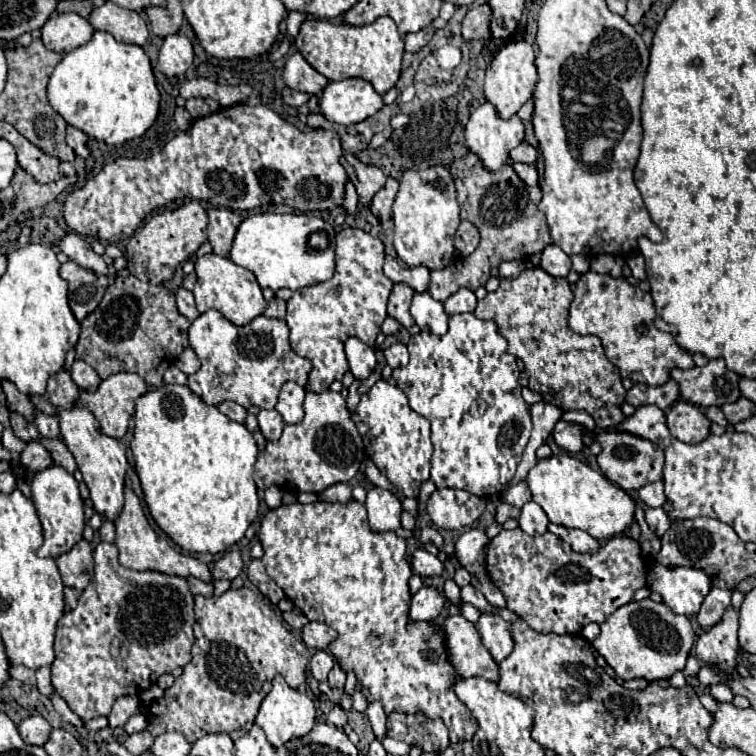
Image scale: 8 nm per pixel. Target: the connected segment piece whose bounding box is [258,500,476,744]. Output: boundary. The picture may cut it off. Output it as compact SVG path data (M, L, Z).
M352 500L348 504L284 504L270 510L260 528L260 544L264 548L262 562L266 572L284 590L286 598L304 612L308 620L318 620L332 626L340 636L328 646L342 670L354 670L368 702L380 698L386 712L422 712L428 718L442 718L450 730L450 742L470 740L476 732L476 722L470 710L456 698L452 682L456 672L446 660L444 632L430 622L410 622L410 564L406 560L406 540L394 532L372 532L366 520L364 504Z

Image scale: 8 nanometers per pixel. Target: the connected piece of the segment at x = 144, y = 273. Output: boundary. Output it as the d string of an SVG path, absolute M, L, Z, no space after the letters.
M194 198L186 200L174 210L164 210L152 216L146 226L138 230L134 238L130 238L126 244L126 260L130 274L152 284L162 284L164 280L170 280L174 276L174 270L206 242L206 224L206 210Z

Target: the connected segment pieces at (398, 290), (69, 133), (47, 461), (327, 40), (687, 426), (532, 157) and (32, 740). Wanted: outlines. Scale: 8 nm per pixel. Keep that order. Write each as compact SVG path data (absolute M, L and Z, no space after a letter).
M394 284L390 300L388 300L388 316L392 316L394 320L398 320L406 328L410 328L414 324L412 316L408 312L412 294L414 294L414 290L408 284Z
M68 126L68 130L66 130L66 142L68 142L68 146L78 154L78 156L82 156L82 158L86 158L88 156L88 136L82 132L82 130L78 130L78 128L74 128L74 126Z
M32 440L32 442L24 448L24 452L22 452L20 456L22 456L22 464L28 466L32 472L44 470L44 468L48 468L48 466L54 464L50 452L48 452L44 446L40 446L38 440Z
M378 18L368 26L348 26L334 24L328 20L306 20L300 26L300 34L294 40L294 46L304 54L306 62L318 70L328 80L346 80L362 78L368 80L378 94L386 94L396 86L402 72L404 40L398 34L398 28L392 18Z
M678 400L666 412L670 434L682 442L696 444L710 434L710 420L692 402Z
M524 140L518 148L514 148L514 150L510 152L510 160L512 160L512 162L534 164L534 162L536 162L536 158L538 158L538 150L536 150L534 146L530 146L526 140Z
M38 714L36 716L28 716L18 726L18 732L20 732L22 740L26 744L36 744L36 746L42 746L48 740L50 730L52 730L50 724L42 716L38 716Z

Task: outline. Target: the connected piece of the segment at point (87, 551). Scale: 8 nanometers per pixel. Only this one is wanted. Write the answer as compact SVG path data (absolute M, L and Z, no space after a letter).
M80 540L74 544L74 548L66 554L60 554L56 558L58 570L62 574L62 582L70 588L76 588L82 592L94 574L94 560L92 560L92 546L88 540Z

